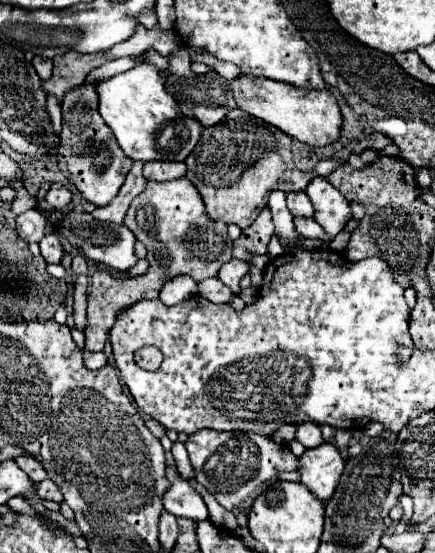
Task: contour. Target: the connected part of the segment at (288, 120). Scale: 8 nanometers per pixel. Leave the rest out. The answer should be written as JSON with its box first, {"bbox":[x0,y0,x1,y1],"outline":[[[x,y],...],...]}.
{"bbox":[231,76,341,146],"outline":[[[239,76],[231,82],[231,90],[237,106],[279,128],[281,132],[305,142],[309,146],[327,146],[339,138],[341,130],[341,112],[335,96],[329,90],[301,90],[297,86],[289,86],[285,82],[273,82],[269,78],[249,78]]]}

